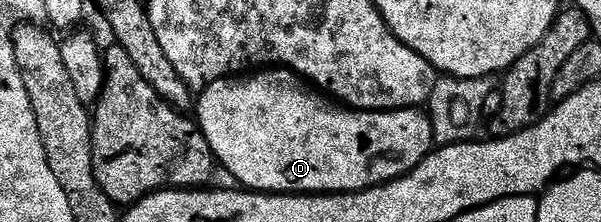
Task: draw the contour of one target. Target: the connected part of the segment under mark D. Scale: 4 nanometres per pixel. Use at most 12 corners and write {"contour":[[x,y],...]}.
{"contour":[[287,68],[199,95],[252,192],[355,194],[434,149],[423,109],[345,108]]}

